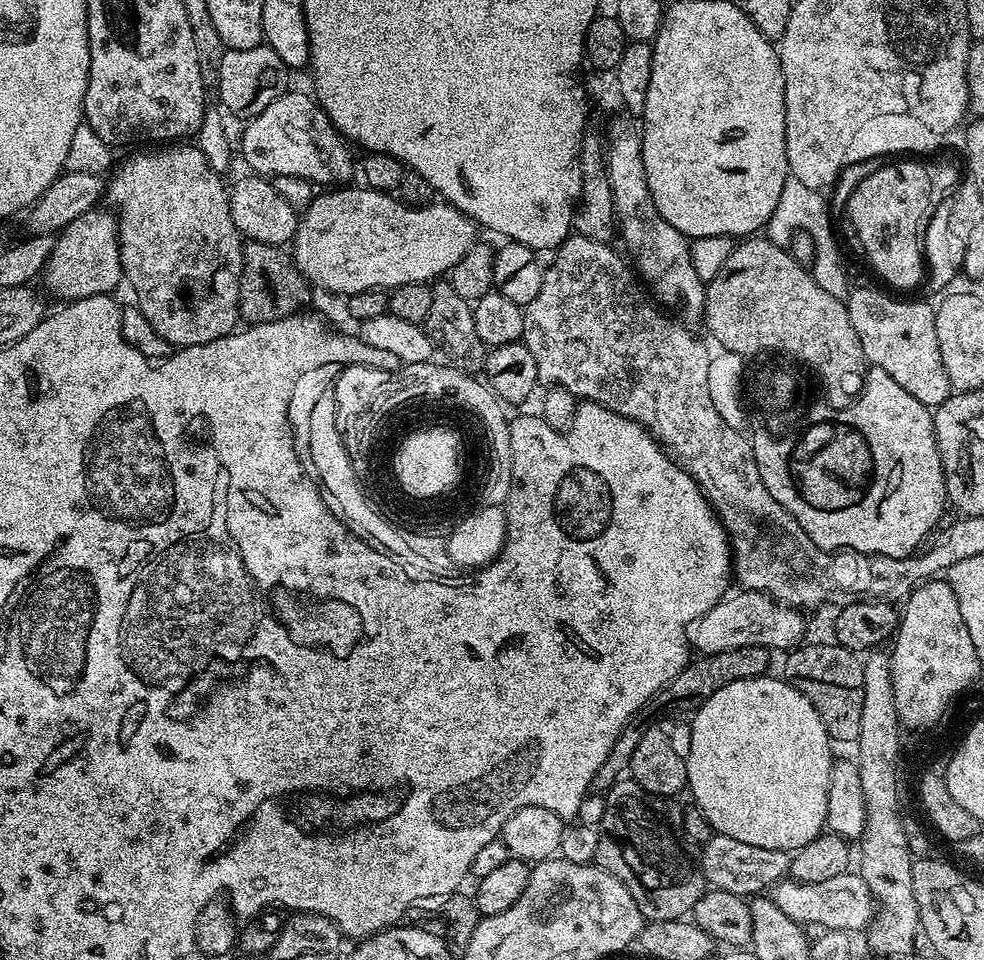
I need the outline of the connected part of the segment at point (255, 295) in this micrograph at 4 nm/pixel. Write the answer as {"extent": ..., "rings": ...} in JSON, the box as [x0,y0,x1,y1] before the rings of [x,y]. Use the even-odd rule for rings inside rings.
{"extent":[240,240,310,325],"rings":[[[248,240],[243,245],[244,265],[240,275],[240,315],[245,325],[265,324],[271,320],[281,320],[295,316],[301,311],[300,304],[308,300],[310,285],[304,275],[296,269],[295,263],[287,251],[275,244],[263,244],[257,240]]]}

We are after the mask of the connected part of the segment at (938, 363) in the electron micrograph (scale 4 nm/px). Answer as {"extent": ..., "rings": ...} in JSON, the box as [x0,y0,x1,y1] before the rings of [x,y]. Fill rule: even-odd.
{"extent":[846,287,953,410],"rings":[[[853,287],[846,297],[848,313],[850,314],[850,322],[854,322],[854,330],[858,334],[858,342],[862,342],[862,350],[864,351],[864,359],[871,367],[886,370],[886,374],[890,374],[890,378],[894,378],[894,382],[898,382],[898,386],[902,386],[902,390],[906,390],[906,394],[914,394],[914,398],[918,398],[918,402],[922,402],[930,410],[939,408],[942,402],[946,402],[949,396],[953,395],[950,386],[950,378],[946,378],[946,366],[942,366],[942,354],[938,354],[938,330],[936,329],[936,314],[933,305],[919,304],[916,300],[895,300],[892,296],[887,296],[884,292],[879,292],[876,288],[856,288]]]}

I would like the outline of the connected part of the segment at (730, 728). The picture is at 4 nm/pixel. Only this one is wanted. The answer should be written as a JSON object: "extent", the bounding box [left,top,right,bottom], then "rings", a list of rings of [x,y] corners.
{"extent":[686,674,834,854],"rings":[[[765,674],[749,680],[730,682],[730,686],[722,686],[722,690],[718,690],[718,694],[714,694],[701,708],[697,708],[691,720],[692,737],[688,740],[688,752],[686,748],[686,763],[688,766],[687,791],[689,793],[692,792],[693,798],[696,799],[693,800],[695,807],[700,808],[702,814],[706,814],[713,833],[729,836],[730,838],[738,838],[738,842],[747,842],[750,846],[762,846],[766,850],[782,850],[791,854],[796,849],[806,846],[806,842],[810,842],[814,837],[821,835],[825,831],[826,794],[830,786],[830,770],[834,759],[834,753],[832,753],[831,748],[833,745],[830,743],[828,732],[822,726],[822,718],[818,718],[814,706],[793,684],[789,684],[783,678],[775,680],[772,674]]]}

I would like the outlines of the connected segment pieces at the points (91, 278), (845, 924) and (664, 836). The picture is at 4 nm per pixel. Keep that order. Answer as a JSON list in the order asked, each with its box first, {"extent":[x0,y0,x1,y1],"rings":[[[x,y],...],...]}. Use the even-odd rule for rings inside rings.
[{"extent":[42,210,124,302],"rings":[[[93,210],[74,218],[74,222],[67,224],[55,237],[52,253],[42,271],[42,281],[43,287],[49,293],[52,291],[60,302],[107,296],[122,284],[124,267],[120,261],[118,220],[111,211],[100,211]]]},{"extent":[770,870,874,933],"rings":[[[849,870],[830,878],[827,882],[798,882],[791,878],[779,880],[770,889],[770,898],[786,918],[798,925],[817,924],[817,929],[829,932],[863,933],[872,923],[874,898],[864,879],[855,871]]]},{"extent":[598,778,706,921],"rings":[[[621,778],[606,793],[604,817],[598,828],[600,831],[598,856],[603,867],[614,873],[626,886],[626,890],[630,890],[645,921],[678,920],[691,913],[694,902],[698,902],[698,898],[702,898],[706,891],[706,881],[697,853],[695,851],[692,853],[693,849],[686,843],[681,805],[678,806],[671,799],[642,790],[642,786],[638,786],[631,778]]]}]

